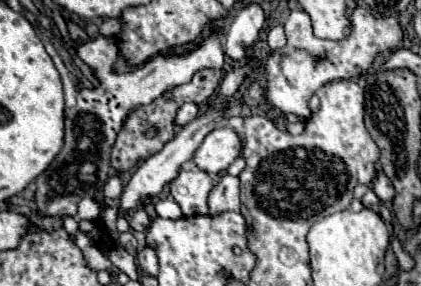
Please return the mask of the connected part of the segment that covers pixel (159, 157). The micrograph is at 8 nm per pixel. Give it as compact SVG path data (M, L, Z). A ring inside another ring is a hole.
M224 105L214 107L214 109L210 109L208 113L196 117L196 119L194 119L192 123L188 123L186 127L178 129L178 131L176 131L176 137L174 137L172 141L168 141L162 151L158 151L156 155L148 157L148 159L132 173L130 181L124 185L124 191L122 191L122 195L120 195L118 217L126 217L128 211L140 207L140 203L142 203L144 199L148 199L148 197L152 199L152 197L158 197L158 195L162 193L164 185L168 185L168 183L178 175L180 167L182 167L186 161L190 161L190 159L194 157L194 151L200 147L202 139L204 139L212 129L216 129L216 127L222 125L222 113L220 113L222 107L224 107Z

